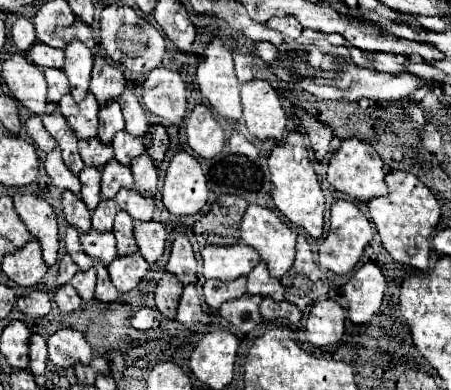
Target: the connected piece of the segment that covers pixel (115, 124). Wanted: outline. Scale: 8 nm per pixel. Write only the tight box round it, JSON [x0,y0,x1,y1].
[97,101,125,143]

